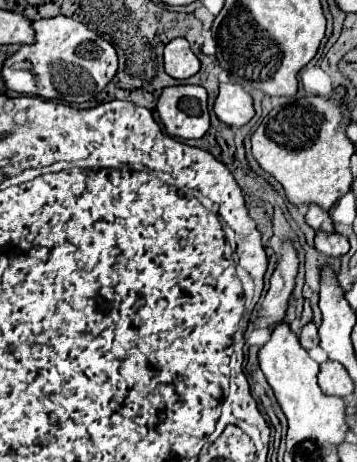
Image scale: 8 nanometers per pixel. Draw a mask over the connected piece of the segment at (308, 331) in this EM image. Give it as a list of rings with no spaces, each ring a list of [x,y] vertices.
[[[310,321],[302,327],[302,333],[300,333],[300,343],[306,347],[306,349],[312,349],[318,345],[318,329],[316,329],[316,323]]]

